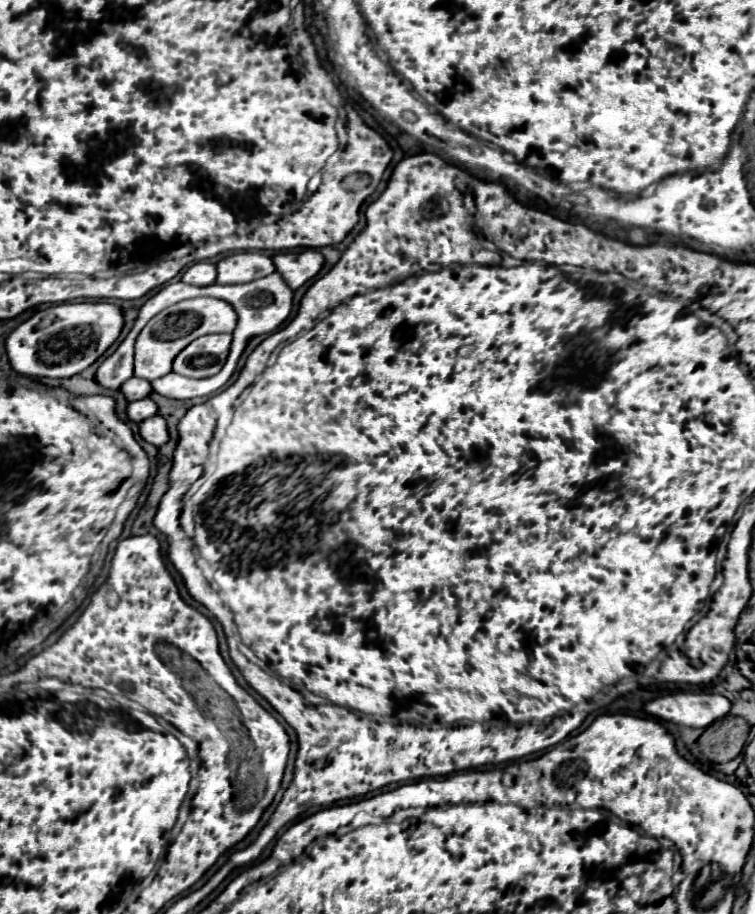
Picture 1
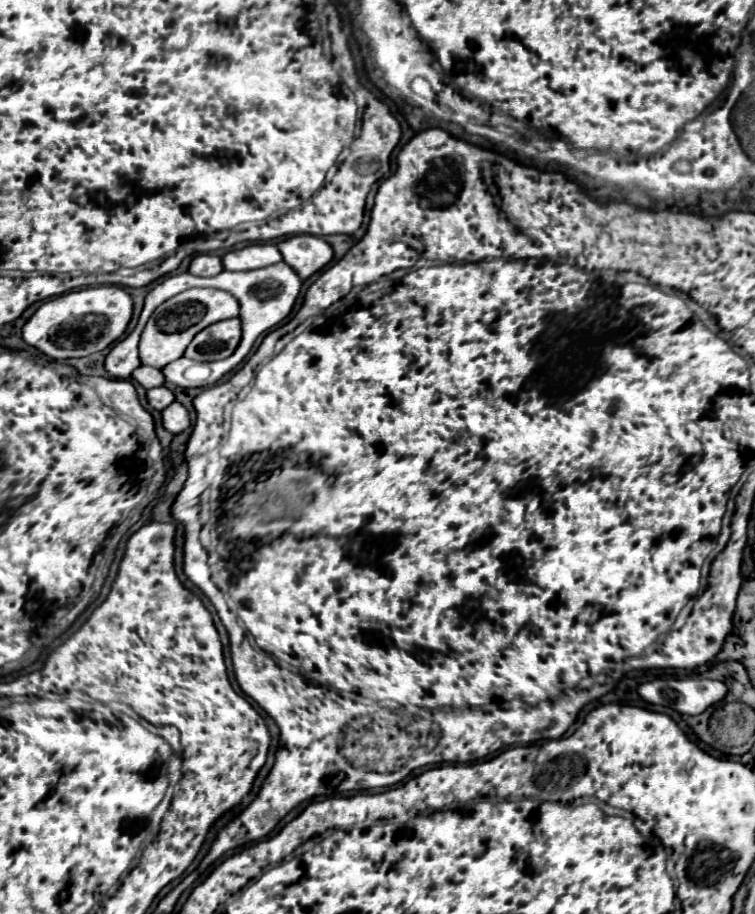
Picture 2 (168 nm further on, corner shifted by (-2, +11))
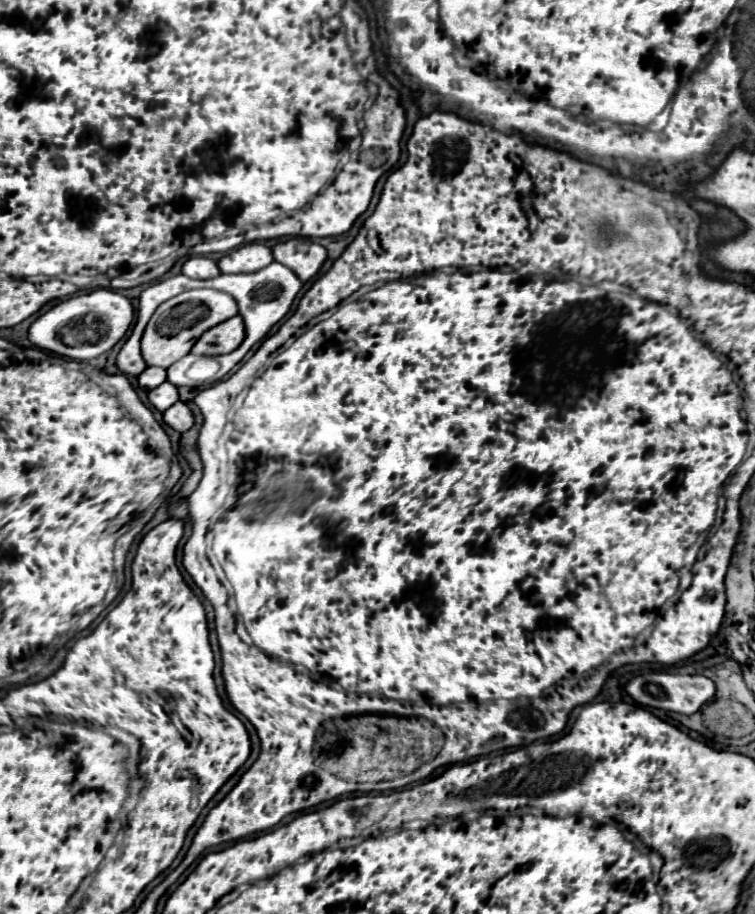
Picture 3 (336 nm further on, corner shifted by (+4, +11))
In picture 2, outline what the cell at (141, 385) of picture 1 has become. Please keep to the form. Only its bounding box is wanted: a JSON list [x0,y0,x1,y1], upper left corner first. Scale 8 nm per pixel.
[132,365,164,389]

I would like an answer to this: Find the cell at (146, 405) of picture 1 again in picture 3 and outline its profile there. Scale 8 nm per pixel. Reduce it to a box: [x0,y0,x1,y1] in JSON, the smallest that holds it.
[148,383,178,411]

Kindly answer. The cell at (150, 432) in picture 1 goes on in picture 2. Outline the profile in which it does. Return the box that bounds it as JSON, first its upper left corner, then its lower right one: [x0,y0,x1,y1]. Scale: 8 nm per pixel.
[162,401,190,435]

